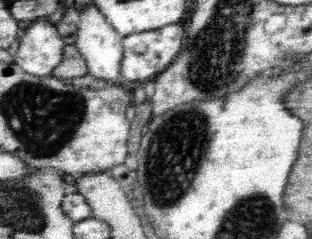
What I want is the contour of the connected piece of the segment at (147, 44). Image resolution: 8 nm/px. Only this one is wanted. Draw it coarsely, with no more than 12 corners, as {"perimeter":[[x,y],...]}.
{"perimeter":[[181,23],[124,38],[122,76],[153,79],[184,47]]}

